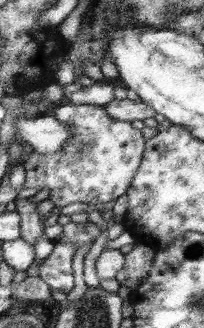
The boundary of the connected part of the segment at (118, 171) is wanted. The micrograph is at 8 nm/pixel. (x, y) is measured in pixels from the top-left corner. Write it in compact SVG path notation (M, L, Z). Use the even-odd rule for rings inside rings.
M68 103L56 107L54 109L54 118L58 118L60 122L64 122L72 130L72 137L66 140L66 143L62 145L62 149L56 151L56 153L44 155L33 151L30 158L23 162L26 177L20 189L40 187L40 191L49 190L47 199L56 207L76 202L94 206L98 202L104 204L120 198L131 187L132 180L135 179L138 171L138 164L140 164L140 160L143 160L145 153L144 136L140 134L140 130L136 130L131 122L114 120L108 114L105 106L90 103Z

